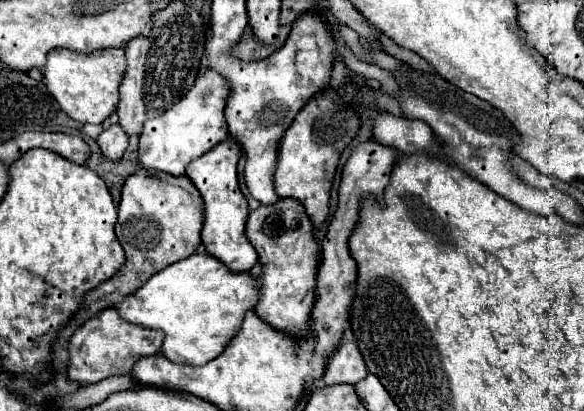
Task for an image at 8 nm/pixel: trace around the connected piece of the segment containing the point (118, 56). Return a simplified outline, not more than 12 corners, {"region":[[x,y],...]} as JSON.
{"region":[[52,49],[42,81],[80,123],[118,107],[124,49]]}

